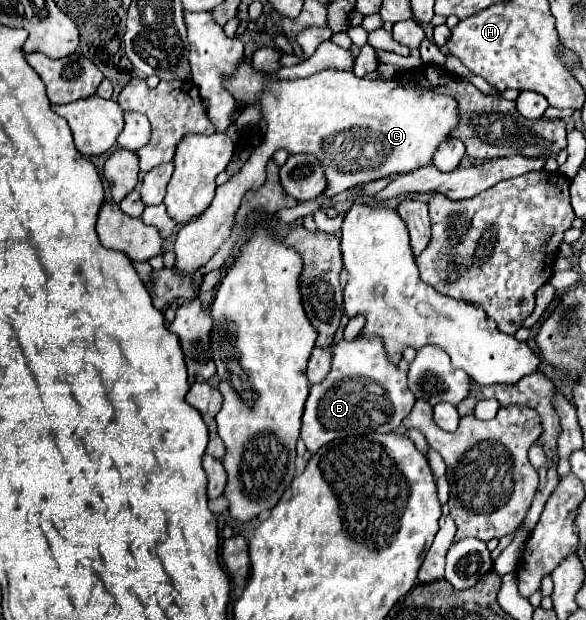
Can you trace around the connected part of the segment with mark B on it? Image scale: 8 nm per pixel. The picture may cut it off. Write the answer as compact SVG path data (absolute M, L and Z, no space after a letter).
M357 336L353 340L339 338L333 346L331 370L325 376L325 382L311 386L301 438L309 452L317 452L321 446L357 434L387 434L393 432L403 418L411 412L415 404L415 394L407 386L407 372L401 372L385 354L385 346L377 336Z

